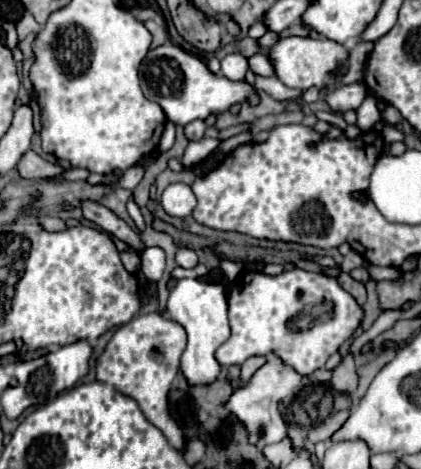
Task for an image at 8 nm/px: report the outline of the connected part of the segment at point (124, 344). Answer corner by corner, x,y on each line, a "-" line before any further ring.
159,312
139,314
113,334
105,352
97,360
97,380
133,398
145,418
157,426
179,452
183,450
183,432
169,416
167,392
179,372
179,356
185,348
185,342
187,334
181,324
161,316

